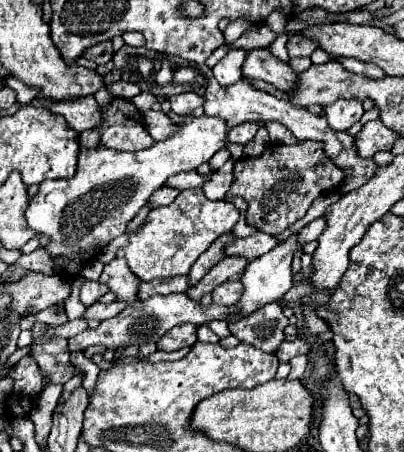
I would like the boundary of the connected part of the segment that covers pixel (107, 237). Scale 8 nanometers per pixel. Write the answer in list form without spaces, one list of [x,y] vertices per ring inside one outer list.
[[[188,118],[178,122],[180,130],[166,140],[154,142],[140,152],[118,152],[106,146],[80,148],[80,158],[74,178],[44,180],[40,184],[34,202],[26,210],[26,220],[32,230],[48,236],[48,252],[58,258],[72,258],[76,252],[86,250],[80,262],[70,262],[66,274],[78,278],[84,264],[94,260],[98,252],[116,236],[124,234],[126,224],[148,202],[154,190],[158,190],[170,176],[178,172],[196,170],[202,162],[208,162],[214,152],[224,148],[226,124],[220,118]]]

